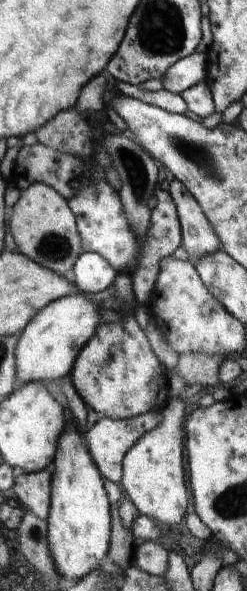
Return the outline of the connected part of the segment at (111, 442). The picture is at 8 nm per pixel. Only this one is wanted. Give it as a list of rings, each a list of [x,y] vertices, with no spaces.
[[[156,410],[123,420],[102,418],[94,425],[89,426],[86,432],[87,450],[91,453],[92,461],[96,463],[96,469],[100,471],[100,475],[120,485],[120,479],[122,479],[123,475],[123,459],[126,453],[140,437],[144,437],[148,431],[158,427],[161,421],[162,411]]]

